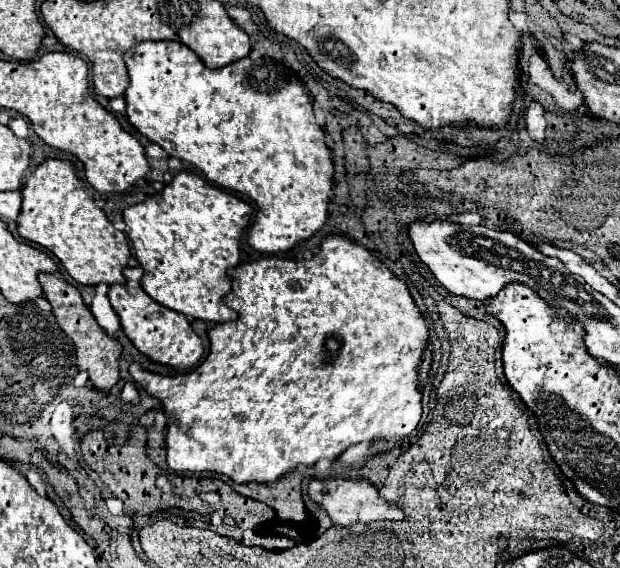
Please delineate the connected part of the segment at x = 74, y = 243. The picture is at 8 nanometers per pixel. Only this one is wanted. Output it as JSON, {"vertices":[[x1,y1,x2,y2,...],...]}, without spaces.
{"vertices":[[49,158,43,164,39,164,35,168,35,172,25,180,23,188,23,204,21,204,21,214,17,218,17,232,23,240,35,242,43,248,47,248,49,252,53,252,59,262,65,266,65,270,69,272,69,276,73,280,77,280,79,284,123,284,123,268,127,266,127,260,131,256,129,250,129,242,127,236,119,230,113,228,113,224,107,220,107,216,103,214,101,208,95,206,93,198,85,192,85,188,81,186,81,180,75,174,75,168,71,162,67,160,57,160,57,158]]}

